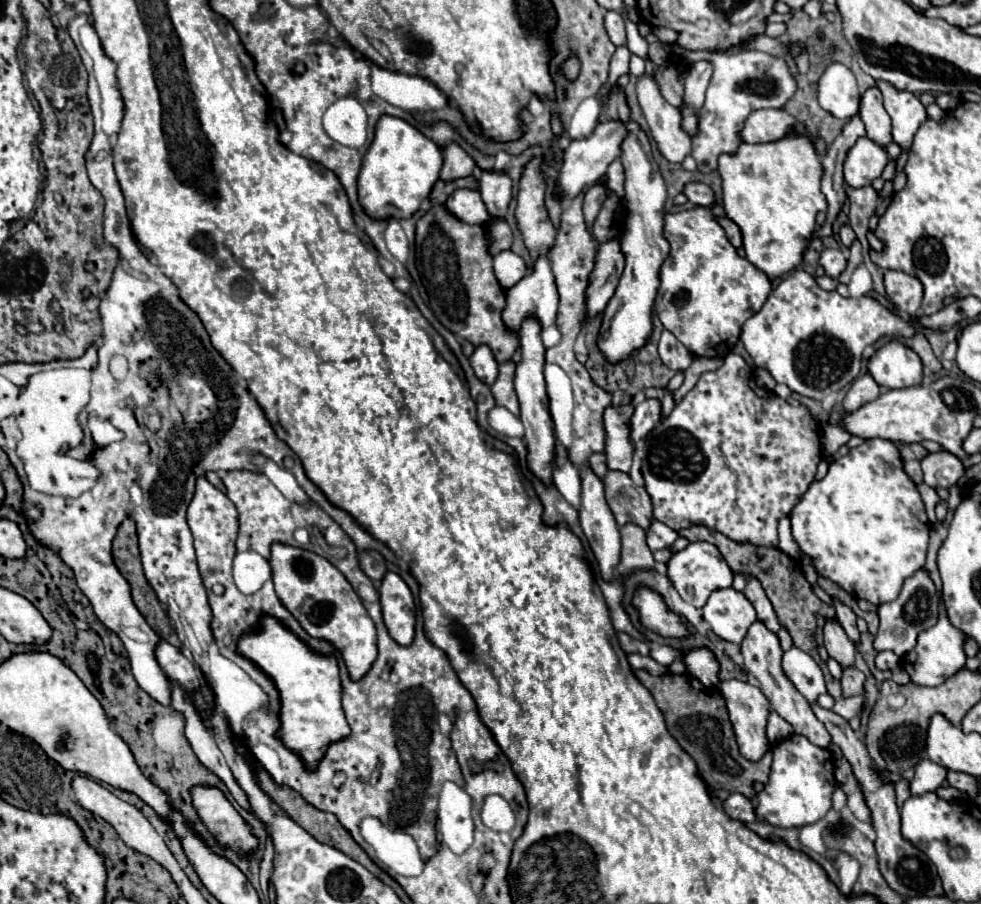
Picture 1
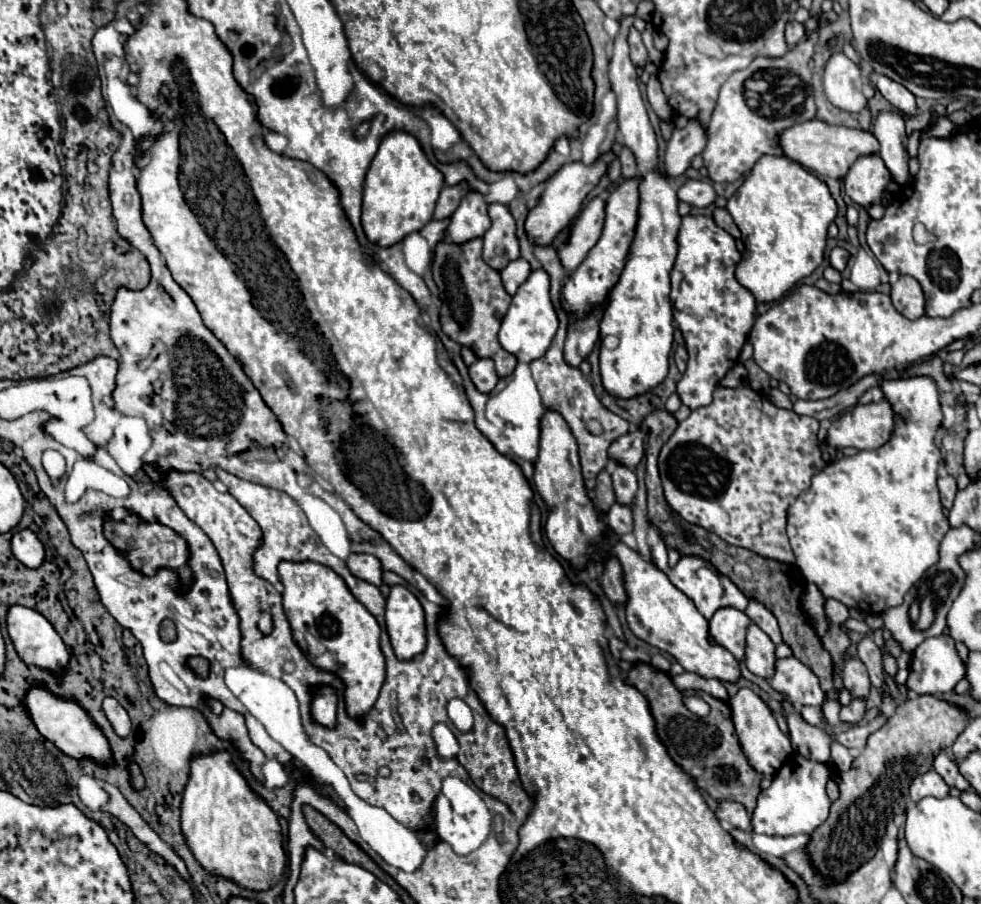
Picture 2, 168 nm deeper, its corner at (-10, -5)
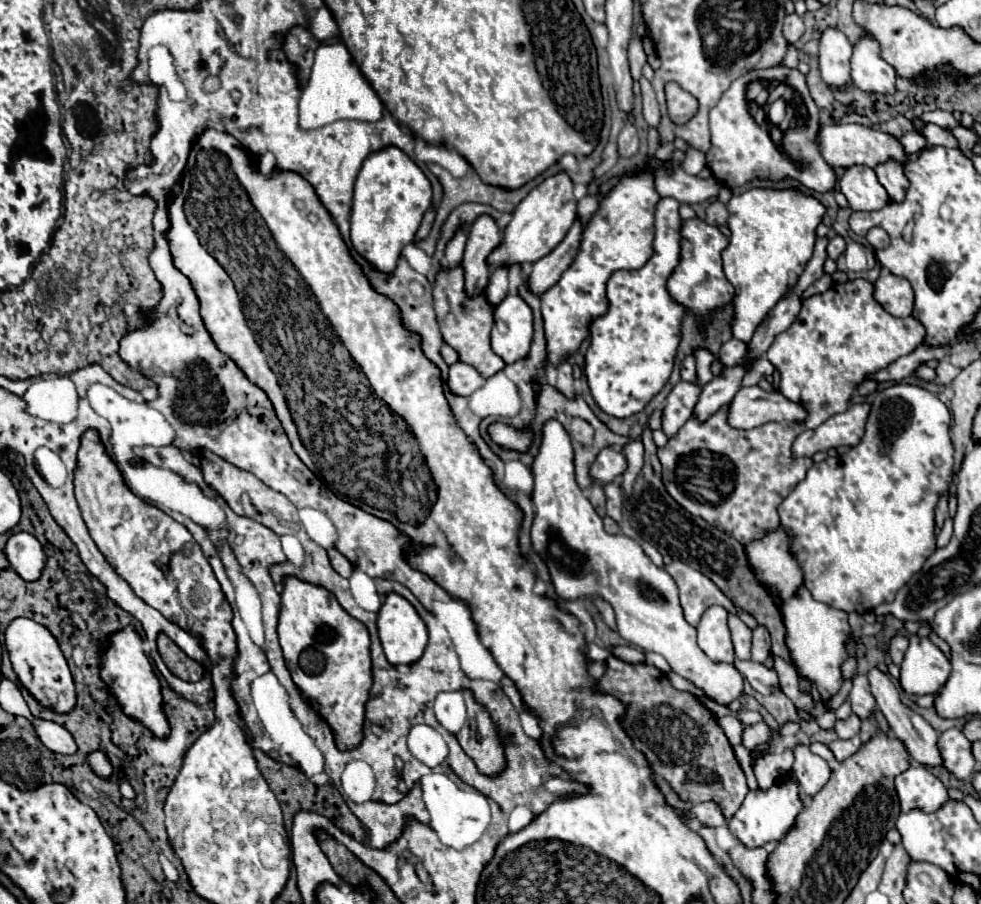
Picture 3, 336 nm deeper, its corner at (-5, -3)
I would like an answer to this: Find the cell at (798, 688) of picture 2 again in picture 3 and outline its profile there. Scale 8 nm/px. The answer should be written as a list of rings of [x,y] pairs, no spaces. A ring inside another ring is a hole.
[[[734,661],[736,669],[748,679],[748,683],[762,695],[772,695],[780,691],[780,681],[778,673],[774,669],[768,669],[764,663],[756,661]]]

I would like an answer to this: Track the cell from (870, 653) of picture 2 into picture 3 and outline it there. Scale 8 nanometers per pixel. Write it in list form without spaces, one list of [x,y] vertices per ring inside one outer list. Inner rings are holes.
[[[870,669],[868,681],[870,681],[870,691],[872,691],[874,699],[876,699],[878,709],[884,713],[884,717],[886,717],[888,725],[892,727],[892,731],[896,733],[896,737],[904,741],[908,753],[910,753],[918,763],[922,763],[922,765],[942,767],[942,755],[940,755],[940,749],[938,749],[938,733],[930,727],[930,723],[928,723],[926,719],[922,719],[918,713],[914,713],[912,709],[908,709],[906,705],[902,705],[894,683],[892,683],[890,677],[886,677],[880,669]]]

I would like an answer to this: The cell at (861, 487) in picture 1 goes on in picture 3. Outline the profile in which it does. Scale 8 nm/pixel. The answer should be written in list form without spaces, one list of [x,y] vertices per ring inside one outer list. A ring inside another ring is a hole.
[[[896,383],[892,387],[882,389],[874,403],[872,403],[872,411],[868,417],[868,425],[866,425],[866,435],[864,439],[852,447],[848,453],[844,455],[836,455],[836,457],[828,457],[822,463],[814,463],[806,475],[806,479],[802,483],[798,483],[798,487],[780,503],[778,513],[780,513],[780,523],[784,527],[784,531],[790,537],[790,553],[796,557],[802,573],[804,573],[804,587],[814,595],[814,599],[842,609],[846,613],[866,613],[872,611],[874,607],[882,605],[882,603],[892,603],[898,589],[902,585],[906,585],[912,575],[916,575],[924,561],[936,551],[936,523],[934,523],[934,507],[940,499],[940,495],[944,491],[948,491],[948,481],[952,475],[952,465],[954,465],[954,447],[950,443],[950,411],[948,407],[930,391],[918,387],[918,385],[908,385],[908,383]]]

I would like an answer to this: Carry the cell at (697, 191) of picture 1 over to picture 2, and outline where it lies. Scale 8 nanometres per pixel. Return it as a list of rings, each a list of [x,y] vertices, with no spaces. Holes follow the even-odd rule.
[[[685,179],[681,187],[677,187],[679,201],[685,201],[695,207],[707,207],[715,201],[715,189],[709,181],[701,179]]]

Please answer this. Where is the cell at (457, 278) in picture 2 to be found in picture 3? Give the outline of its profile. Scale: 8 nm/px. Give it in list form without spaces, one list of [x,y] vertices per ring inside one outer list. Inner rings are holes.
[[[462,265],[458,267],[442,267],[436,275],[436,285],[434,285],[434,309],[436,309],[436,319],[440,325],[440,333],[444,341],[454,347],[460,355],[462,363],[468,363],[480,371],[482,377],[492,377],[500,369],[506,367],[504,359],[498,357],[492,347],[490,347],[490,329],[494,323],[494,305],[486,299],[484,293],[470,297],[464,287],[464,269]]]

